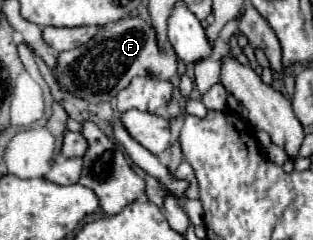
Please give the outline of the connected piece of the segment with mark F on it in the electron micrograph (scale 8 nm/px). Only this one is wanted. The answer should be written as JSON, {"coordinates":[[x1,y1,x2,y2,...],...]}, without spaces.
{"coordinates":[[124,17,106,29,100,29,88,43,62,51,56,57,54,79,62,91,88,103,112,103,116,95,130,85,134,77,170,79,176,73,174,51,160,51,154,29,140,17]]}

